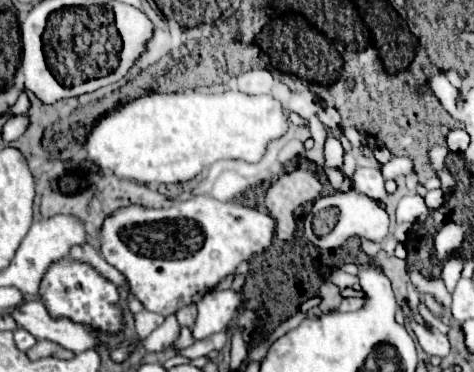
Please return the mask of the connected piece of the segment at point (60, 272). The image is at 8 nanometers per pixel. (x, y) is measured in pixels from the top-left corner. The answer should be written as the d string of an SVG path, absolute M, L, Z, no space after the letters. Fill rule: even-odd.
M62 260L62 264L54 264L54 268L46 274L46 280L42 280L40 296L52 316L70 316L70 320L78 320L98 332L116 334L122 328L122 310L118 306L116 286L104 280L88 264L68 264L66 260Z

